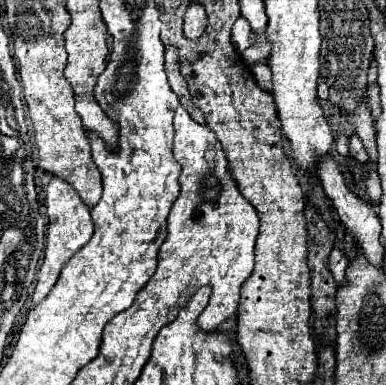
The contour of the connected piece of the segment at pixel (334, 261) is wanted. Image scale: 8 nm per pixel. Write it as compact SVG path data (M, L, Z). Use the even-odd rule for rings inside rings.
M332 250L330 256L328 256L328 270L332 272L332 276L338 284L344 282L346 266L348 266L348 258L344 256L344 252L342 250Z

